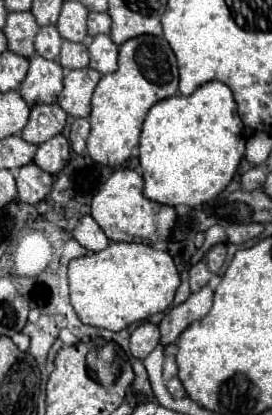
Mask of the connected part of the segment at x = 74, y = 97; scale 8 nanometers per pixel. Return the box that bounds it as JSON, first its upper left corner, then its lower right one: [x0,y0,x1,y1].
[59,67,101,117]

